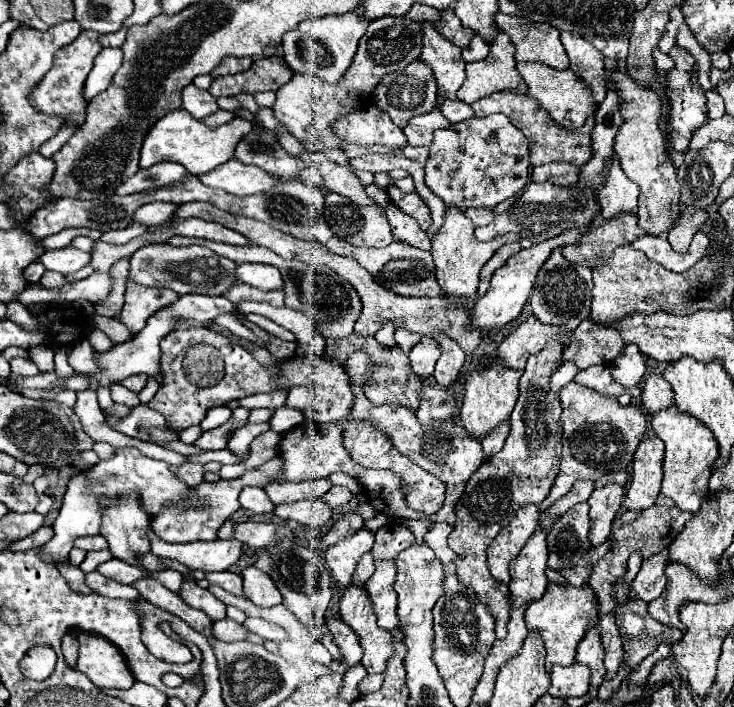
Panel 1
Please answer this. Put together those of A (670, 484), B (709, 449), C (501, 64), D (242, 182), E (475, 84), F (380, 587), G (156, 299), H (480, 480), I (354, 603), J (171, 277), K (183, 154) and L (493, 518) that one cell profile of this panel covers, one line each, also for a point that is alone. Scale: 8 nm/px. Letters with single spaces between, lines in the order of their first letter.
A B
C E
D
F
G
H L
I
J
K

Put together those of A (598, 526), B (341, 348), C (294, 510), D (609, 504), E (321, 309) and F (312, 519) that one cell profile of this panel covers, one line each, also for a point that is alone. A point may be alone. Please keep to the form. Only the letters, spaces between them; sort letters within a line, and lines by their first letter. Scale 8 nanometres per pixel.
A D
B
C F
E

